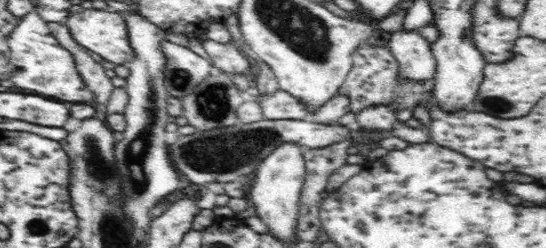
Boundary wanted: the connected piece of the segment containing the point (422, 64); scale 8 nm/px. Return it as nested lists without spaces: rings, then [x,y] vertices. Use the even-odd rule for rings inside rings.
[[[401,29],[385,37],[393,57],[399,60],[401,77],[432,80],[436,74],[437,59],[429,39],[417,29]]]

